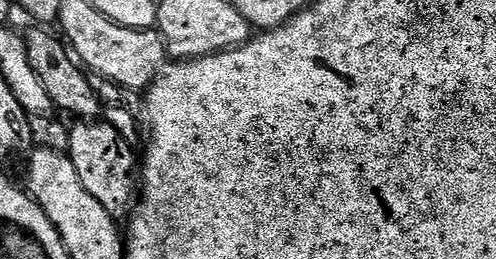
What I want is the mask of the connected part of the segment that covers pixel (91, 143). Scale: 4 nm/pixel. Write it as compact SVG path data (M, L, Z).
M77 121L69 127L68 156L83 181L83 189L103 205L115 217L130 214L139 191L139 155L127 140L121 139L121 131L102 121Z

